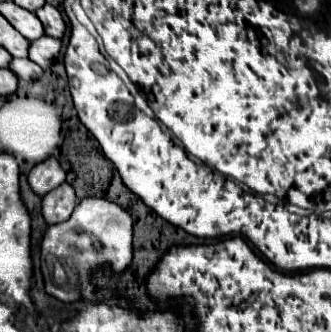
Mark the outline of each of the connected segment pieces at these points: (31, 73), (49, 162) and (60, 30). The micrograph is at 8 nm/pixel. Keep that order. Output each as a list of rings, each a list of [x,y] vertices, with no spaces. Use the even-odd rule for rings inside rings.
[[[12,59],[8,69],[14,71],[16,77],[22,79],[22,81],[32,81],[32,79],[42,75],[42,69],[34,61],[30,61],[30,59]]]
[[[50,157],[42,163],[38,163],[38,167],[34,167],[28,175],[28,185],[30,189],[38,195],[38,197],[44,197],[46,193],[50,193],[54,187],[62,185],[66,179],[66,173],[64,169],[60,167],[60,163]]]
[[[44,5],[44,7],[36,9],[34,15],[42,21],[42,25],[44,25],[44,33],[46,33],[46,35],[50,35],[50,37],[54,37],[54,39],[62,39],[66,25],[64,25],[62,15],[58,13],[56,7],[52,7],[52,5]]]

